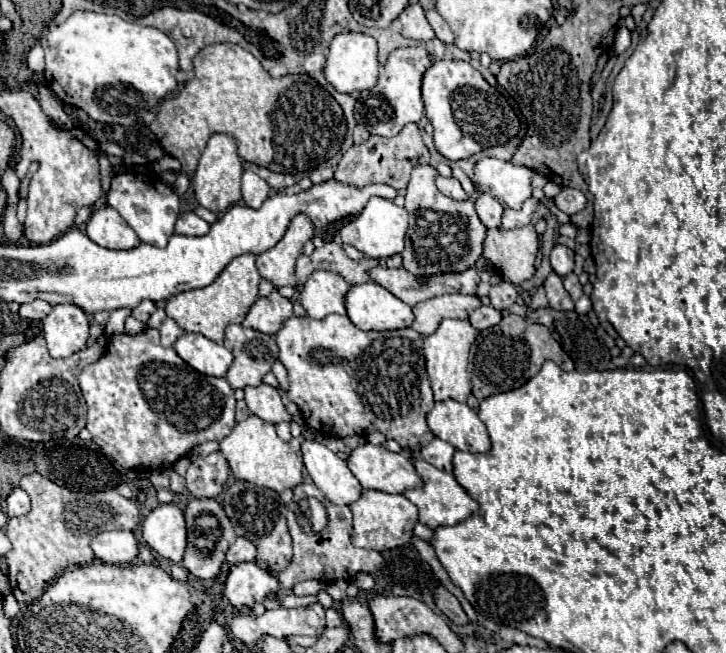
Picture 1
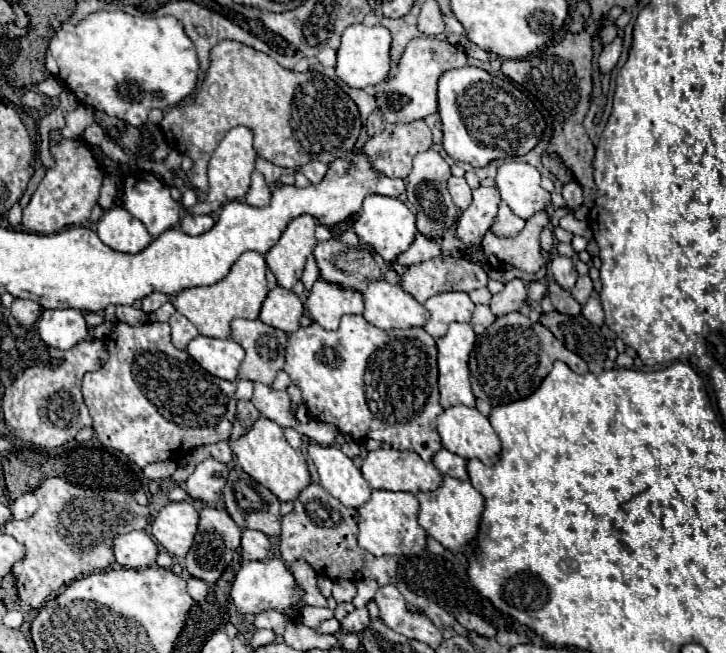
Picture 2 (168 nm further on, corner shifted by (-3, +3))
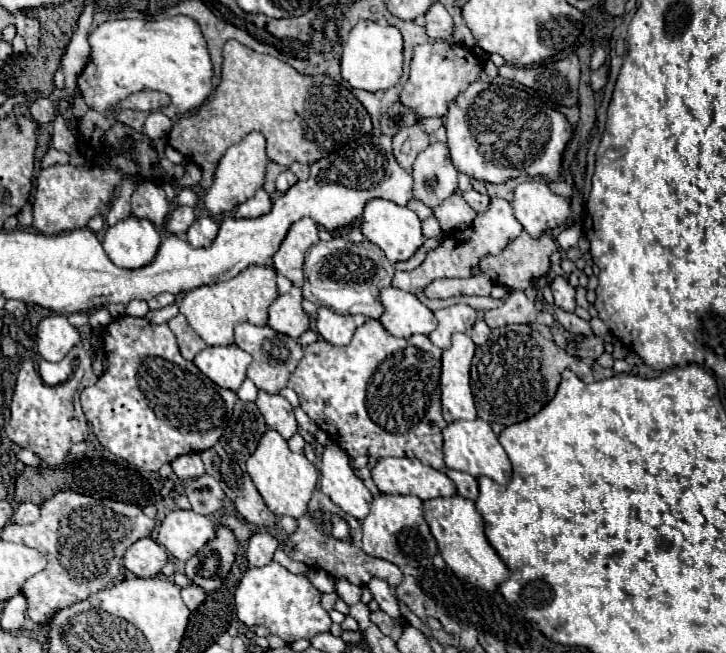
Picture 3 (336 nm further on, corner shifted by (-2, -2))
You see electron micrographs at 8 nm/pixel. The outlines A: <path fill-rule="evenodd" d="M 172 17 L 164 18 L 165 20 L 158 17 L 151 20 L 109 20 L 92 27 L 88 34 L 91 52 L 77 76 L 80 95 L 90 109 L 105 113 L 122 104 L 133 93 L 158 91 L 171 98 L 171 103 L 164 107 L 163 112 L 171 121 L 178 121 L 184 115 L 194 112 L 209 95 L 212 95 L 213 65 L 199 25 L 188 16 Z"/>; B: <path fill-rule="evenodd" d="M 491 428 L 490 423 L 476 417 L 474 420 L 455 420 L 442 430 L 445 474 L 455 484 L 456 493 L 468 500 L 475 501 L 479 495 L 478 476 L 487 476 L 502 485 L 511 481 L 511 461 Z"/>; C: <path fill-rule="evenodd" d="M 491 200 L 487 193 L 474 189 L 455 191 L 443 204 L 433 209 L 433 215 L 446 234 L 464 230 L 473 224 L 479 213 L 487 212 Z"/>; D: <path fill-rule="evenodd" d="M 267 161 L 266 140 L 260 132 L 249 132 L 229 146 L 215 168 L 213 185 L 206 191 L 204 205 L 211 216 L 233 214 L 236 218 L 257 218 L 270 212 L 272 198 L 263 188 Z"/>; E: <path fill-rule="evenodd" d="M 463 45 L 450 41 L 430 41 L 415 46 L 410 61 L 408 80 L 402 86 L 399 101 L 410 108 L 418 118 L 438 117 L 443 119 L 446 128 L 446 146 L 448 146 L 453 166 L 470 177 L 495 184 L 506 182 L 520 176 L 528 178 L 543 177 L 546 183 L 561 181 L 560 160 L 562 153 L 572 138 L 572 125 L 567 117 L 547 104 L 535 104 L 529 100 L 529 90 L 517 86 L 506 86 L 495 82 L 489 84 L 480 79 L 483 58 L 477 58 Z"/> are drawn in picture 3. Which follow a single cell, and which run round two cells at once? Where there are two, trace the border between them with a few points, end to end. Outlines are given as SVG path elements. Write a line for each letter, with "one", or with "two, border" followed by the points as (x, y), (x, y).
A: one
B: two, border (446, 468), (450, 467), (466, 471), (475, 479)
C: two, border (460, 192), (464, 201), (478, 214)
D: two, border (262, 187), (245, 199), (233, 213)
E: two, border (479, 79), (471, 81), (447, 105), (446, 111), (441, 117)

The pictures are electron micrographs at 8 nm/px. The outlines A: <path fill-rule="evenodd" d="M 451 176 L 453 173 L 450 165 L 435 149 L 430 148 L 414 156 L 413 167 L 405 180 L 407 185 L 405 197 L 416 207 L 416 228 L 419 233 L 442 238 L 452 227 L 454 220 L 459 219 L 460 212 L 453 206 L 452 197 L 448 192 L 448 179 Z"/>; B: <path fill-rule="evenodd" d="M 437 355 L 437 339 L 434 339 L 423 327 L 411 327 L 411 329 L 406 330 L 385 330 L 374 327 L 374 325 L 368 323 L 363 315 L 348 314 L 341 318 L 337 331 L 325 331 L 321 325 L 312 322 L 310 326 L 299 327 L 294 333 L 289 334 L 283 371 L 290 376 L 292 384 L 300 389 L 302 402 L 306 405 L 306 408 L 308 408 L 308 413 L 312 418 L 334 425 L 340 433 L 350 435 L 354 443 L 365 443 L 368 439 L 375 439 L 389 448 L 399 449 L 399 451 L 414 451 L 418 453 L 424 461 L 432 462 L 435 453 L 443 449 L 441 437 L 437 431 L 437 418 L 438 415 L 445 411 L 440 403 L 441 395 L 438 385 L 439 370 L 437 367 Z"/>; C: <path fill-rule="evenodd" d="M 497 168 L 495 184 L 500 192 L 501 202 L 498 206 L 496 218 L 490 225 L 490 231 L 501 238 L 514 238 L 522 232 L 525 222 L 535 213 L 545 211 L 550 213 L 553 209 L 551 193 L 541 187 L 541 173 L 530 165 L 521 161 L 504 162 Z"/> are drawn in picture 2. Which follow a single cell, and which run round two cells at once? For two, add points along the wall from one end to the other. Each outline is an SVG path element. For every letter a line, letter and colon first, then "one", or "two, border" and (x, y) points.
A: one
B: one
C: two, border (501, 201), (513, 212), (525, 221)

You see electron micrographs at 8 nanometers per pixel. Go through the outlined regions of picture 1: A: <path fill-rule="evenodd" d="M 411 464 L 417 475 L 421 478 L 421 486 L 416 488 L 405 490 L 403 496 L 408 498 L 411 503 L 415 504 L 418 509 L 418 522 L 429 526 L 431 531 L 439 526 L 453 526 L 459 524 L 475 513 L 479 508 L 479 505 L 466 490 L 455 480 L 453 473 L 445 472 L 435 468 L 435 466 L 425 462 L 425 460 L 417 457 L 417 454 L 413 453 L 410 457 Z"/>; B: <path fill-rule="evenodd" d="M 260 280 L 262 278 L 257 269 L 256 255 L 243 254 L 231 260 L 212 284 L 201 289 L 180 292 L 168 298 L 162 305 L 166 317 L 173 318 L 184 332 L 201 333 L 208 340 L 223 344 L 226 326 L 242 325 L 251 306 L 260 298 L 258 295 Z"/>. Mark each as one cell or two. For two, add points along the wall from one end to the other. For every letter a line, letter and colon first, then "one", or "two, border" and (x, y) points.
A: one
B: one

